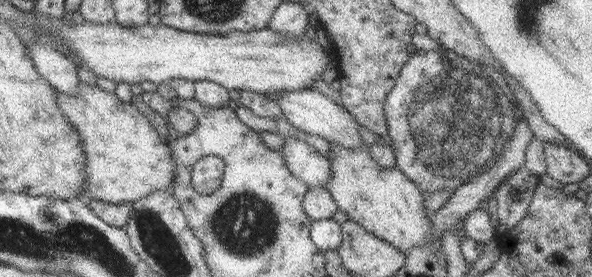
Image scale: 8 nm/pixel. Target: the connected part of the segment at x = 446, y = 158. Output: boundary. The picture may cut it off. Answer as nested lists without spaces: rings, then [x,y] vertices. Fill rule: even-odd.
[[[443,46],[439,50],[427,52],[413,49],[400,70],[395,86],[387,95],[384,111],[388,124],[387,135],[393,141],[396,167],[425,195],[438,190],[454,191],[487,172],[513,136],[519,121],[518,109],[493,80],[485,76],[485,72],[476,61]]]

